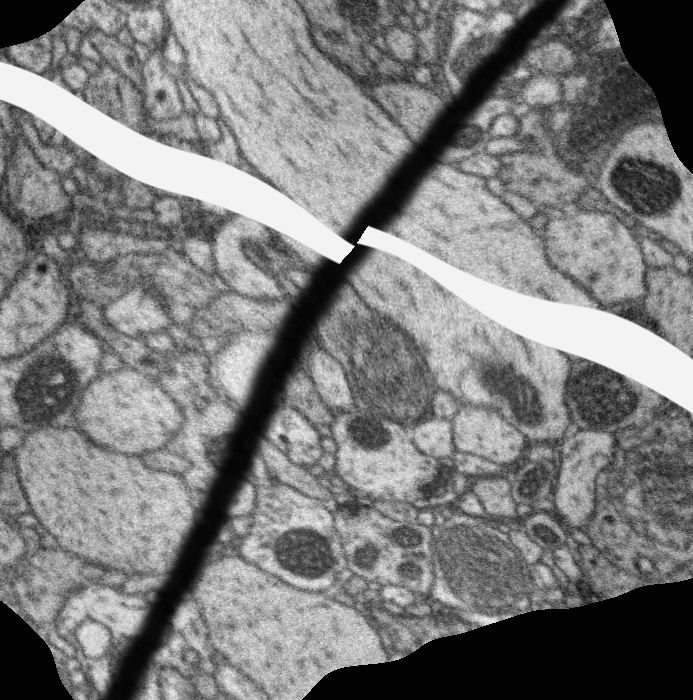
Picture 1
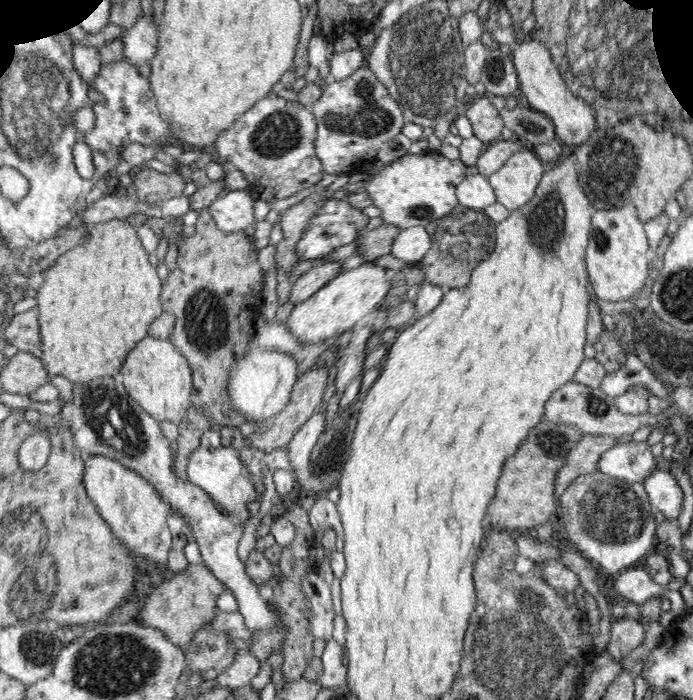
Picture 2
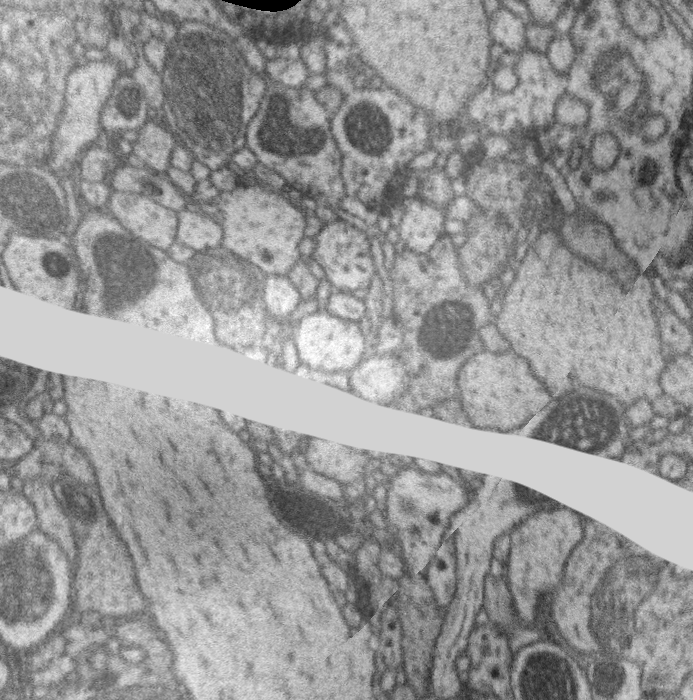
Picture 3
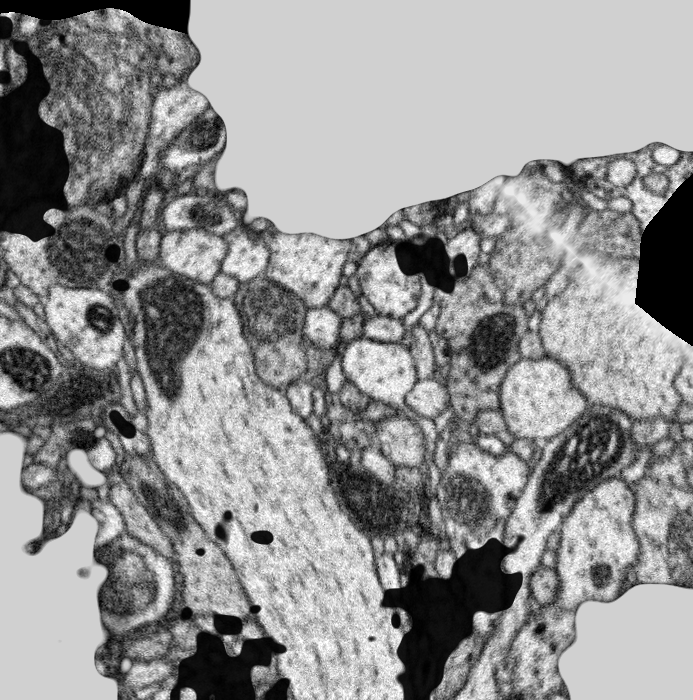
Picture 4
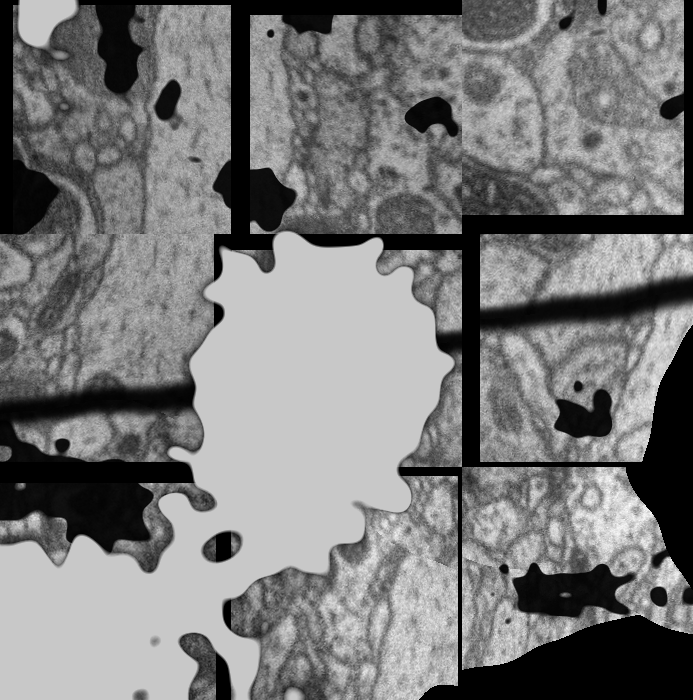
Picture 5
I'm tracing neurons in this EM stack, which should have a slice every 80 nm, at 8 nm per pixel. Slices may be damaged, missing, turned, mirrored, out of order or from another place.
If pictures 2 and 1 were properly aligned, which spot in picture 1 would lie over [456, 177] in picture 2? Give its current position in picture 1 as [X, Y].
[429, 461]

